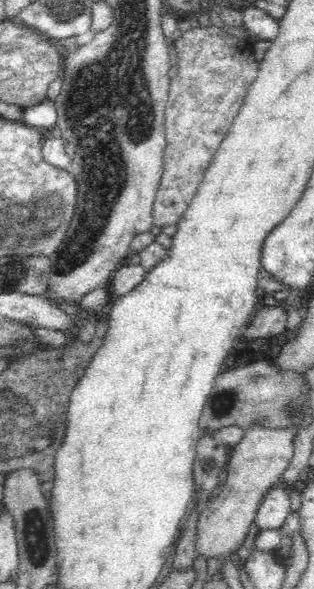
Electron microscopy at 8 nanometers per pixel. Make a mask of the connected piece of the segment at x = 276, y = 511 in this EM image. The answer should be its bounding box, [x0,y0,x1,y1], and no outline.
[255,486,291,530]

